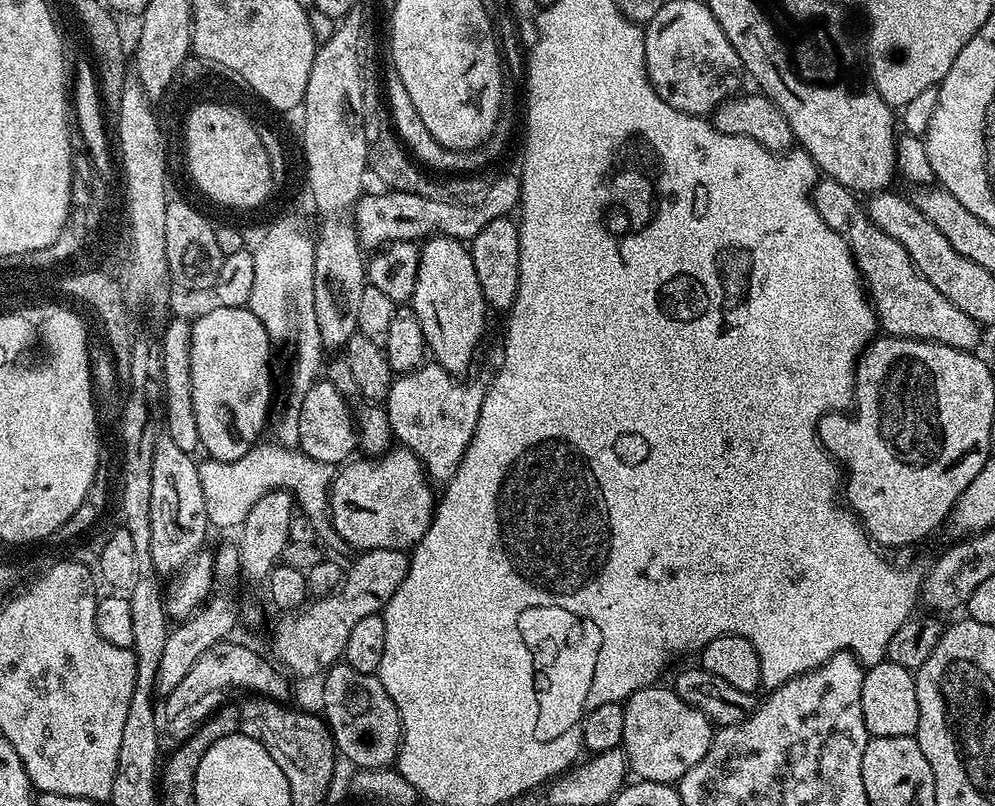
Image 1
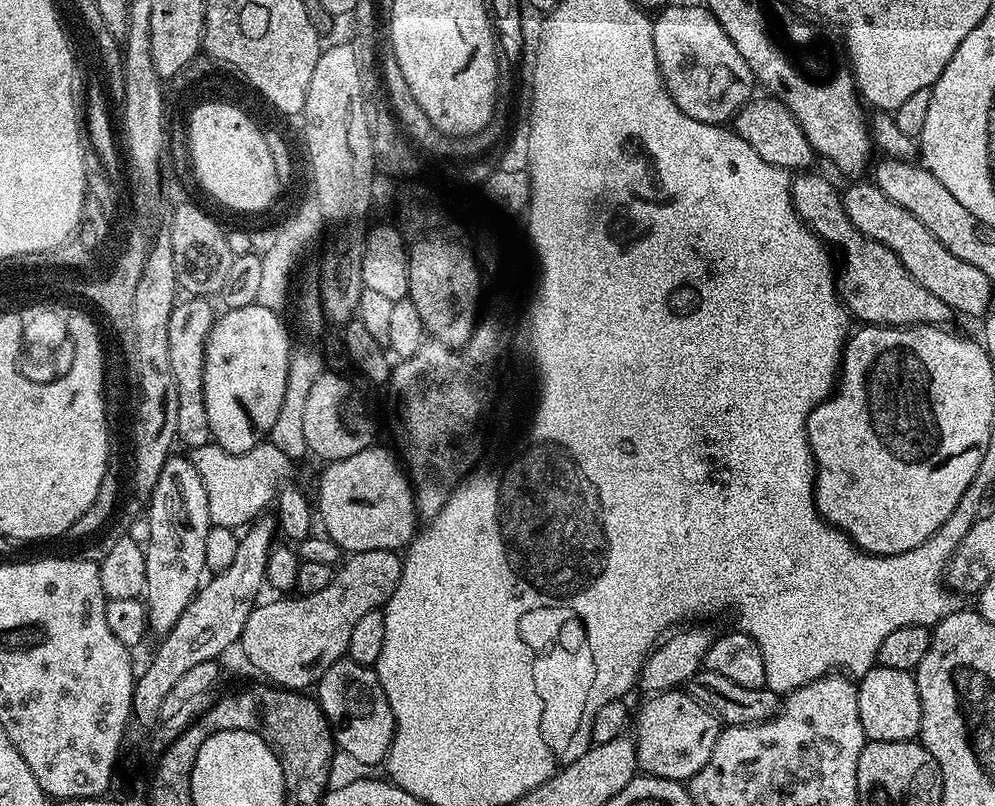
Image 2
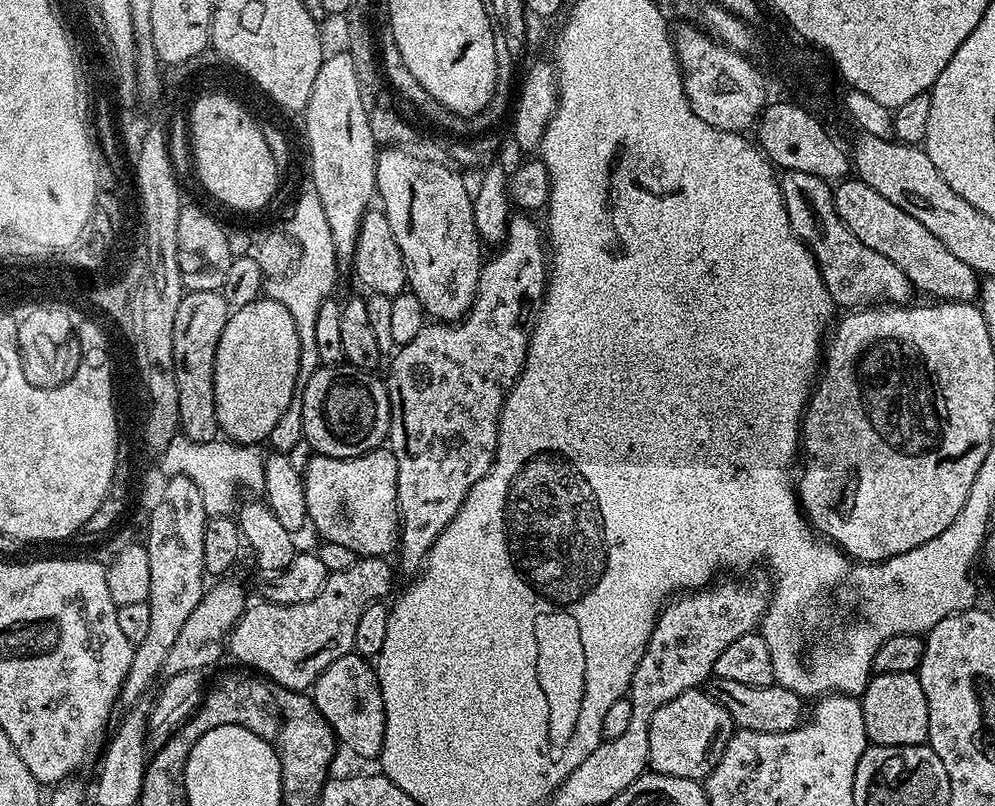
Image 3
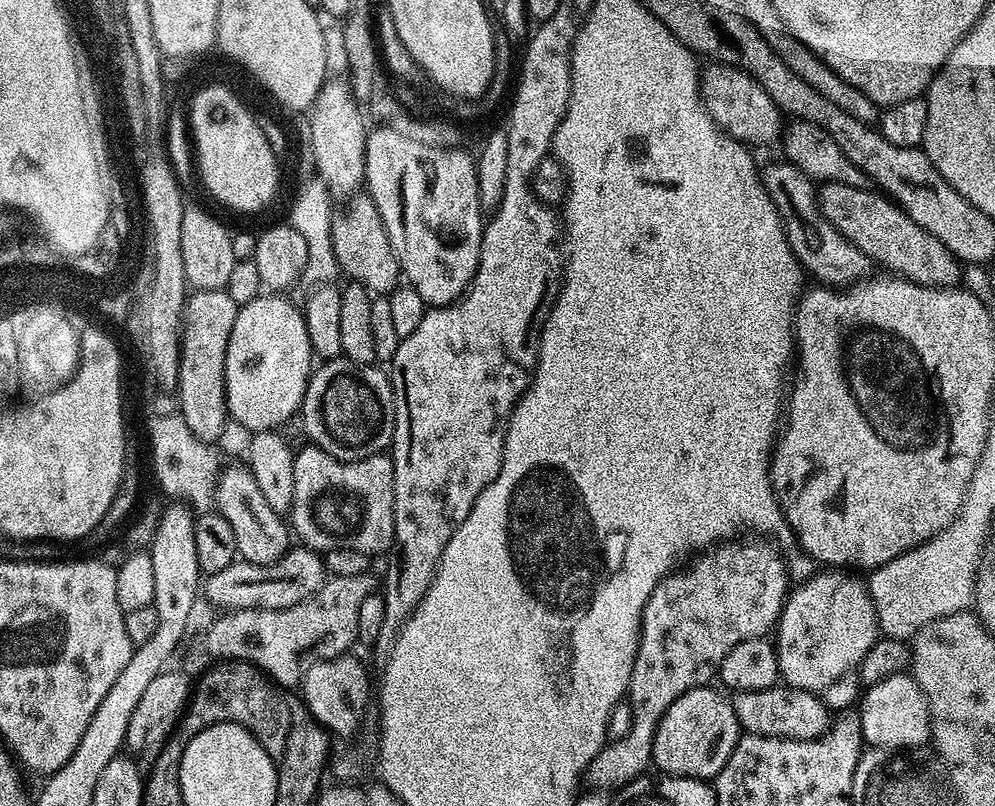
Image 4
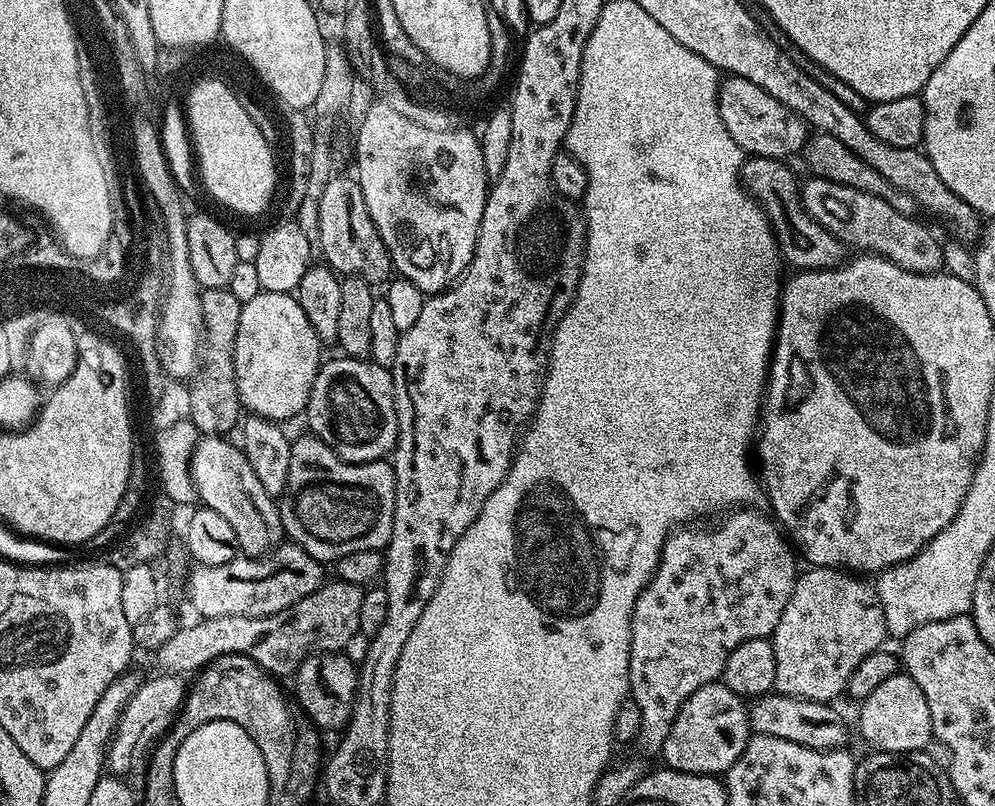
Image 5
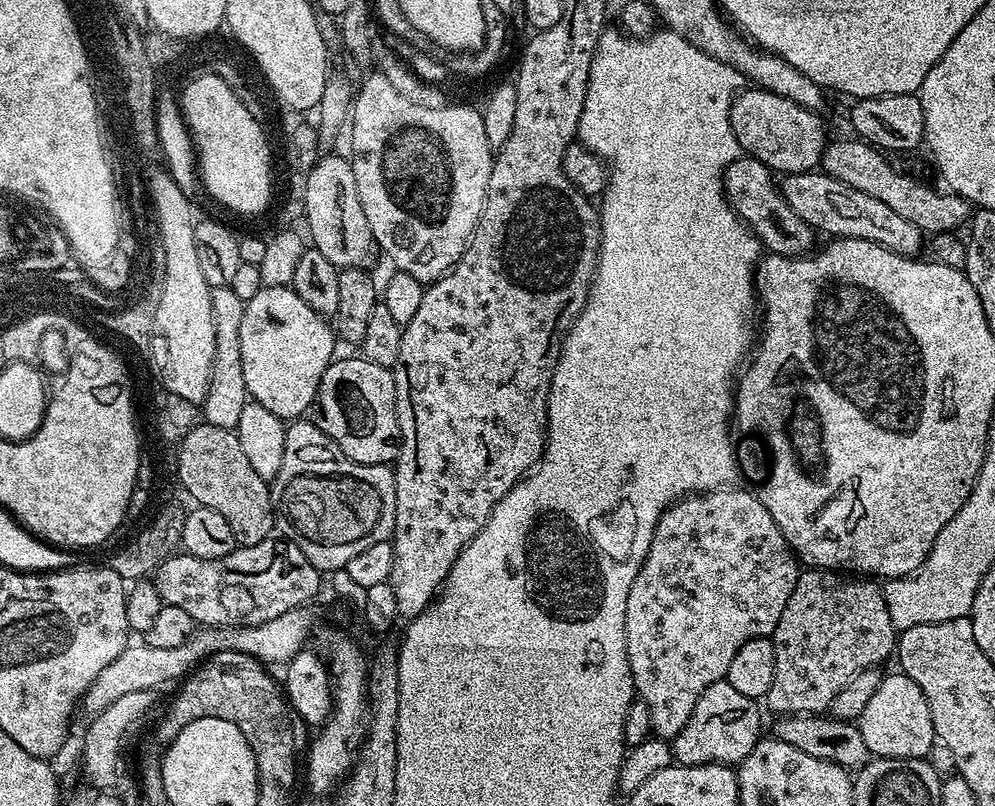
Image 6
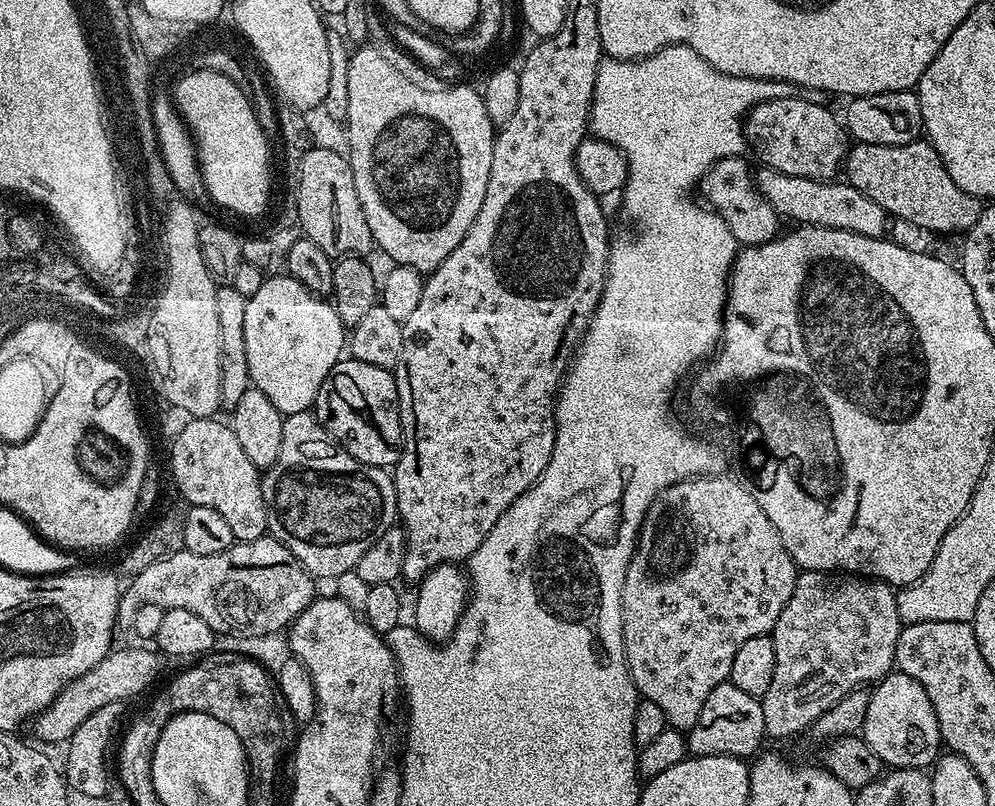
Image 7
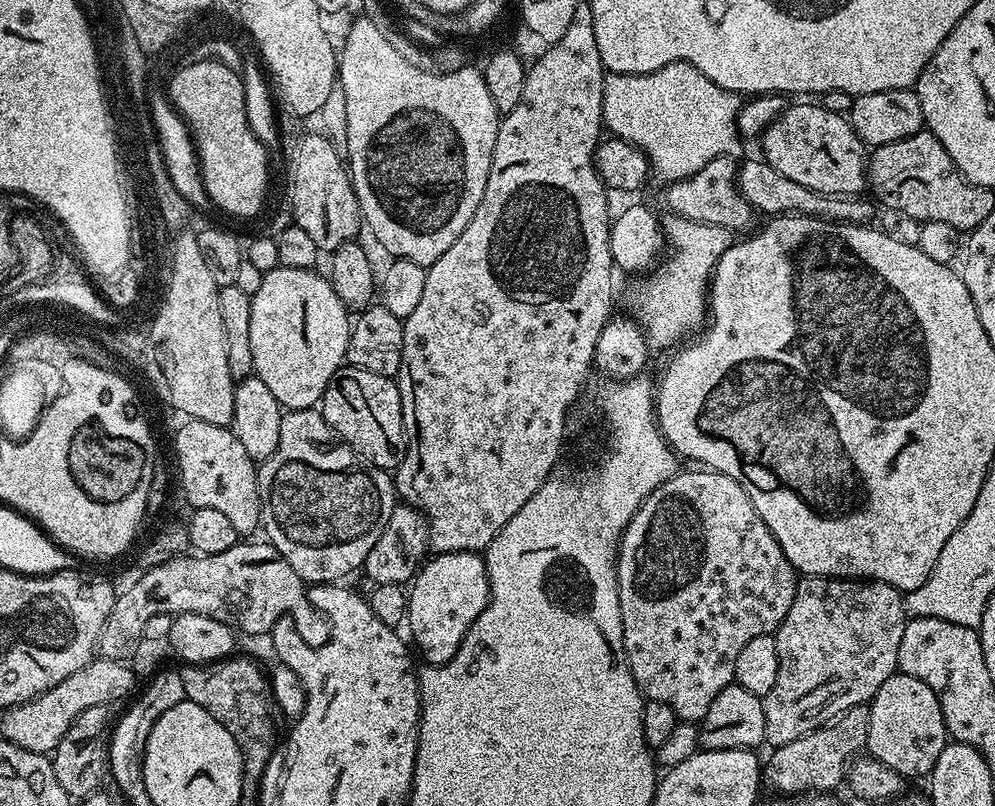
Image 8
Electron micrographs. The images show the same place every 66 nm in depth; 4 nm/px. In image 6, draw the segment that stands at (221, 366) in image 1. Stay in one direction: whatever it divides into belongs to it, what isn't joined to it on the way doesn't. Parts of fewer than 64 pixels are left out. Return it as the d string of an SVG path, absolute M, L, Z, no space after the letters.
M274 285L263 287L254 298L250 298L244 305L242 314L242 330L240 331L240 353L242 354L242 378L246 378L246 390L255 403L266 406L270 414L278 414L280 419L291 422L303 417L304 412L316 403L316 391L320 385L322 374L332 363L338 337L333 325L325 317L320 316L292 287Z

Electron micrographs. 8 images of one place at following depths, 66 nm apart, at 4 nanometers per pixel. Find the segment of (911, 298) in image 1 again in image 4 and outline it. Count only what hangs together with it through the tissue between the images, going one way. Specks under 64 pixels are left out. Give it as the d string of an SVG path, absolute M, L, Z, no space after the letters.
M787 162L763 165L762 183L766 194L774 202L780 220L784 223L784 233L788 244L801 268L813 281L829 288L841 289L850 284L857 284L860 280L868 279L874 268L874 261L854 242L850 242L833 226L822 214L818 199L817 185L798 166Z

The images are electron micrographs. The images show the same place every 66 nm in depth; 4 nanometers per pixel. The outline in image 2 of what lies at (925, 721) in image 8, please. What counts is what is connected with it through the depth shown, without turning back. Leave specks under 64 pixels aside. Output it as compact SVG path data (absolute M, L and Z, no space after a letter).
M879 666L871 668L865 676L859 677L856 693L858 694L858 718L862 718L865 741L902 742L916 740L919 737L922 726L922 702L918 698L918 686L913 673Z

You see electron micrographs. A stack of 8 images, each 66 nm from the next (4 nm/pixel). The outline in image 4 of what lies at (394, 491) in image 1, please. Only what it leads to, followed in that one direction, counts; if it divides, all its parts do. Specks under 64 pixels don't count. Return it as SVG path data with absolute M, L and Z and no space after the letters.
M307 446L294 455L294 502L290 524L300 535L299 543L323 554L335 548L362 550L369 554L387 553L394 538L394 470L391 455L367 456L361 460L339 460L326 450Z

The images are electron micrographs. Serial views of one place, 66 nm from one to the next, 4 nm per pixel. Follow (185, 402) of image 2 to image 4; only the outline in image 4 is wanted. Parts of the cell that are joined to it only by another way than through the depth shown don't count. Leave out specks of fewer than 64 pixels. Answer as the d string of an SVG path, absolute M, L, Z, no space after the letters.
M222 288L218 290L195 289L185 299L180 334L180 365L174 385L178 397L178 413L189 426L194 438L204 444L215 445L230 425L226 402L226 346L238 306L234 298Z

